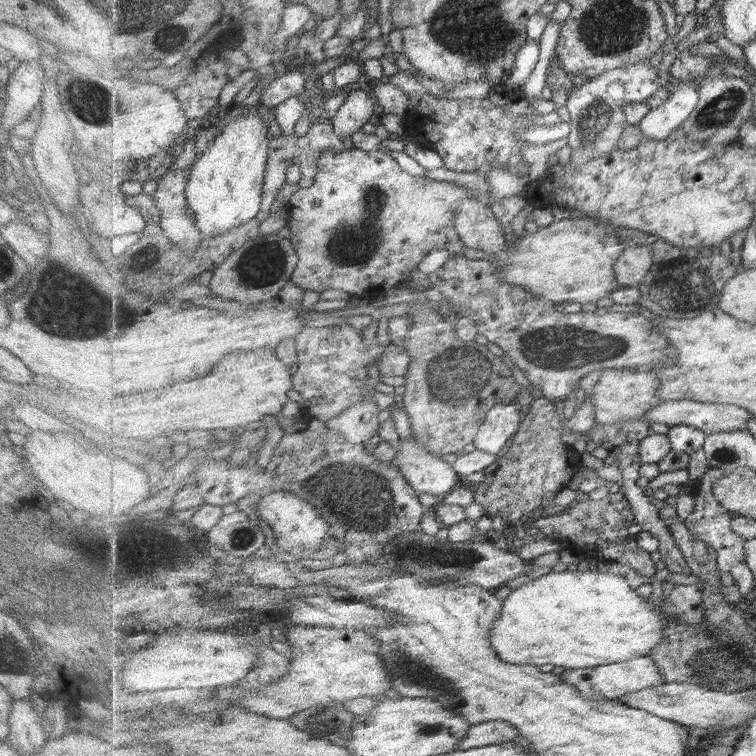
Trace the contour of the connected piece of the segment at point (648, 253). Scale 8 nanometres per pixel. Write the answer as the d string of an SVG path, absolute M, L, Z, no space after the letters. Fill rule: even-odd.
M652 245L629 246L615 265L615 274L623 287L636 287L650 274L655 264Z

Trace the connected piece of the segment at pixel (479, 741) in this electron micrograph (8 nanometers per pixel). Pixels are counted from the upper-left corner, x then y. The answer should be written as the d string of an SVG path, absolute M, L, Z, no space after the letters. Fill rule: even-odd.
M492 720L473 725L468 737L459 745L458 750L470 750L486 746L516 743L521 732L512 724L504 720Z

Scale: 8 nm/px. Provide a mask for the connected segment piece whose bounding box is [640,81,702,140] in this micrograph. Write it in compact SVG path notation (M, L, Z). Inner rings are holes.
M690 81L672 85L672 97L664 106L652 109L640 124L646 140L668 140L682 128L698 108L701 82Z

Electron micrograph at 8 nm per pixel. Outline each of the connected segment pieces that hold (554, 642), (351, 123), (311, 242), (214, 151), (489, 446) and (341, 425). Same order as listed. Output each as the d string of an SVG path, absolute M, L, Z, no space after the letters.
M600 570L570 572L552 571L529 580L511 591L505 600L502 617L491 629L493 647L506 662L514 665L544 666L551 664L568 669L612 665L646 656L665 638L665 628L671 618L656 609L649 598L638 595L624 576Z
M356 89L333 118L333 126L337 134L344 139L351 138L361 130L364 132L378 108L376 96L367 90Z
M354 148L342 153L337 151L329 151L325 153L321 160L319 161L319 174L317 175L317 182L314 186L308 189L300 189L290 201L292 207L292 214L294 217L290 218L290 229L291 229L291 239L293 240L296 250L300 255L301 262L293 275L293 282L302 286L306 290L313 290L317 292L326 292L326 290L343 290L347 292L352 299L361 302L369 302L377 297L383 296L386 290L394 287L400 287L402 283L408 282L410 275L419 269L421 263L434 249L446 249L452 251L453 255L464 255L466 254L466 249L468 249L462 240L460 240L460 234L456 230L455 218L456 211L460 209L460 204L464 200L477 200L477 202L482 202L489 206L488 198L484 195L475 193L460 187L455 182L438 182L438 180L432 180L427 176L412 176L408 174L406 170L402 170L400 162L391 156L386 154L382 149L377 149L368 152L368 150L358 150Z
M231 109L221 120L222 134L209 146L208 152L197 157L188 182L187 196L195 218L196 226L203 238L224 234L236 226L256 219L263 211L267 171L269 170L269 147L274 139L274 132L268 122L258 114L242 114Z
M498 404L491 410L485 425L482 425L474 444L488 454L500 454L508 440L524 427L521 406Z
M362 401L341 416L332 418L326 426L343 432L350 443L362 444L372 436L382 434L383 412L377 401Z

